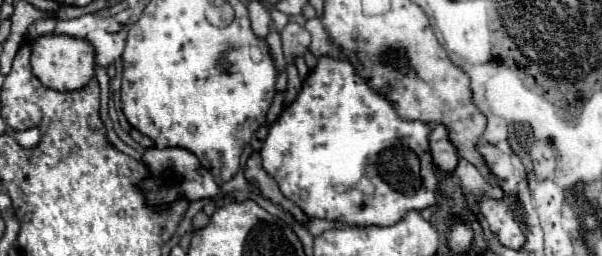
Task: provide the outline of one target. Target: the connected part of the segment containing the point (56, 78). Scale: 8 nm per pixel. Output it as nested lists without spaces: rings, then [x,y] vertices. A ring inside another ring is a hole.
[[[43,35],[31,41],[31,69],[35,77],[57,91],[71,91],[83,87],[93,77],[95,51],[83,39],[73,39],[67,35]]]

